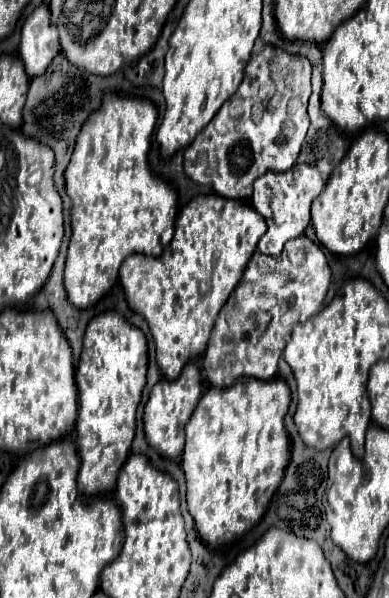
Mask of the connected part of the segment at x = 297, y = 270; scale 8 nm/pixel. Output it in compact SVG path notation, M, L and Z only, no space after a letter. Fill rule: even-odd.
M305 234L289 240L287 248L279 256L275 256L273 260L255 252L249 266L245 268L241 282L237 284L237 288L229 296L227 304L221 308L219 318L215 322L215 328L211 332L209 346L207 346L207 352L203 358L203 370L207 374L207 380L213 386L231 386L239 376L255 376L261 380L275 378L277 376L277 362L283 354L283 348L285 348L287 338L291 334L291 328L297 322L313 318L321 310L321 304L323 304L327 288L329 288L329 280L331 280L331 270L329 270L325 254ZM265 262L269 266L267 272L259 272L259 264L265 264Z

